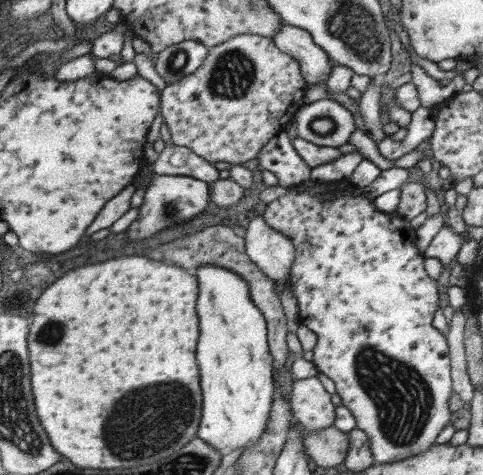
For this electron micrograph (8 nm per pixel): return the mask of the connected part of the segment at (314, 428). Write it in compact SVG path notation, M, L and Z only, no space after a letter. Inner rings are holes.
M317 377L294 379L290 383L289 405L294 421L308 432L318 432L333 423L334 406Z

